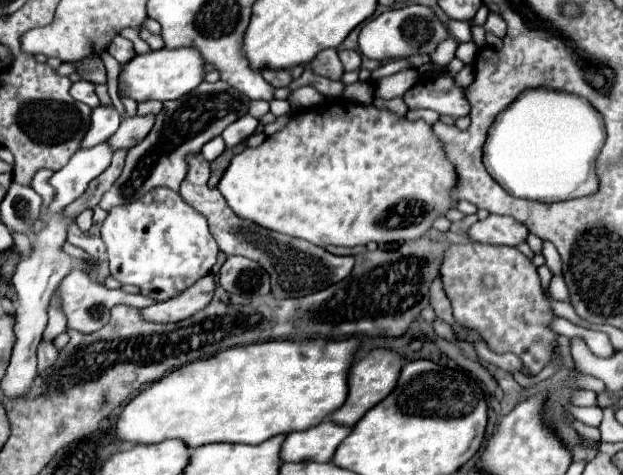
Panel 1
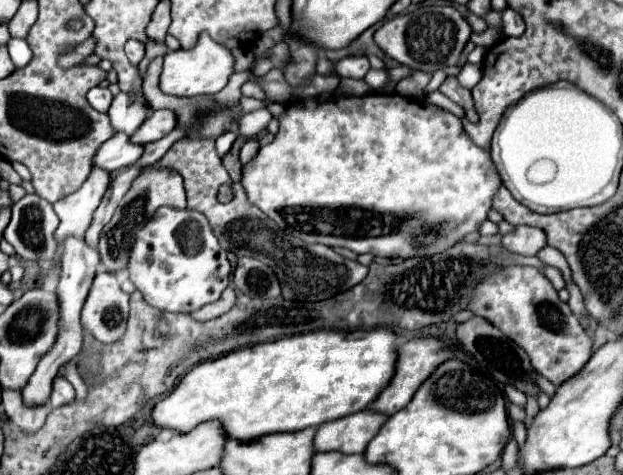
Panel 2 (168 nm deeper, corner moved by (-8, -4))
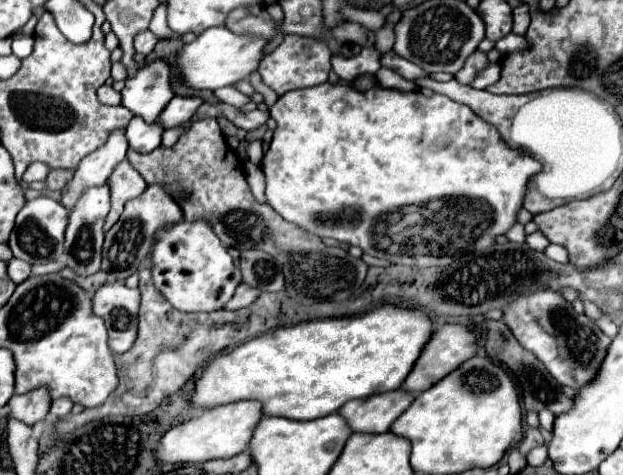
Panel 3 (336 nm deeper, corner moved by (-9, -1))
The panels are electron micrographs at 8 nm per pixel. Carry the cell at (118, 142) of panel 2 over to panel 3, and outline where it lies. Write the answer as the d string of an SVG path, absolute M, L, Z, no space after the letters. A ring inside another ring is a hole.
M133 117L127 125L127 139L129 147L141 153L149 153L161 145L161 135L163 135L161 123L145 123L141 117Z

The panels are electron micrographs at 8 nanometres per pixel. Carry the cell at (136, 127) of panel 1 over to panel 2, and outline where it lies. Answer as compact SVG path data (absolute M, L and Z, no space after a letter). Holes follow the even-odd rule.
M154 110L144 124L130 136L134 144L148 144L148 142L156 142L158 138L166 136L168 132L172 132L176 128L176 116L170 110Z

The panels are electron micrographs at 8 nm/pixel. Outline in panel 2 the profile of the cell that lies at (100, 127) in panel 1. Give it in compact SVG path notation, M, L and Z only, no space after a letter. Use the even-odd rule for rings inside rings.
M120 92L108 110L110 124L116 132L124 134L134 134L134 130L140 128L140 124L146 120L148 110L146 110L146 100L144 96L130 96Z

